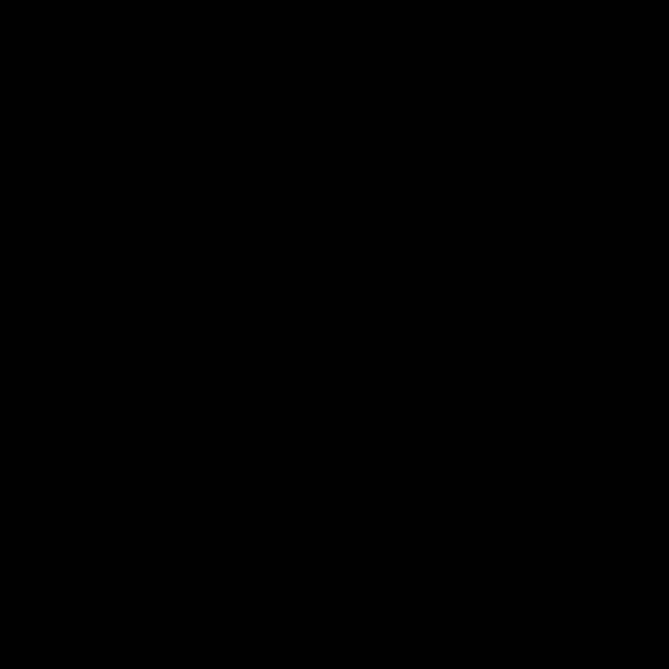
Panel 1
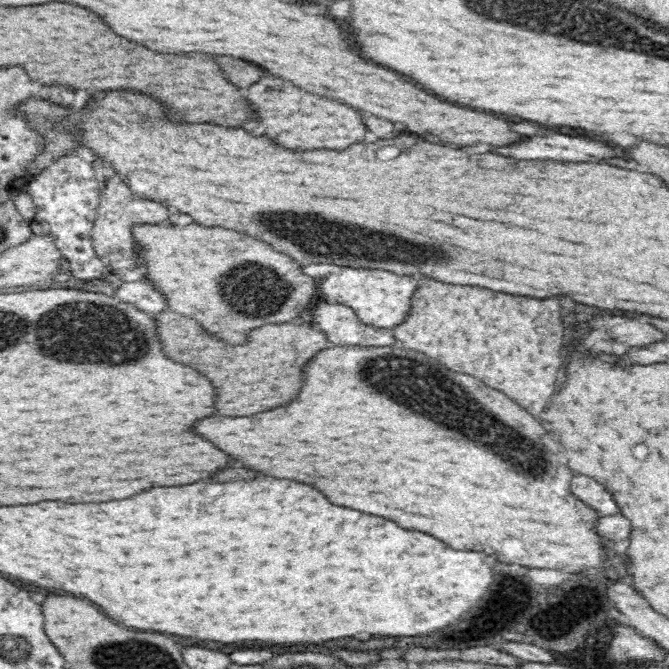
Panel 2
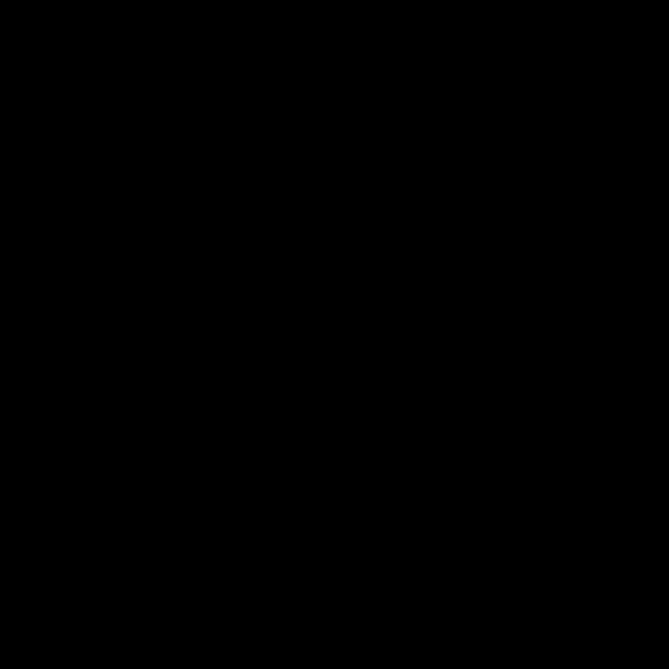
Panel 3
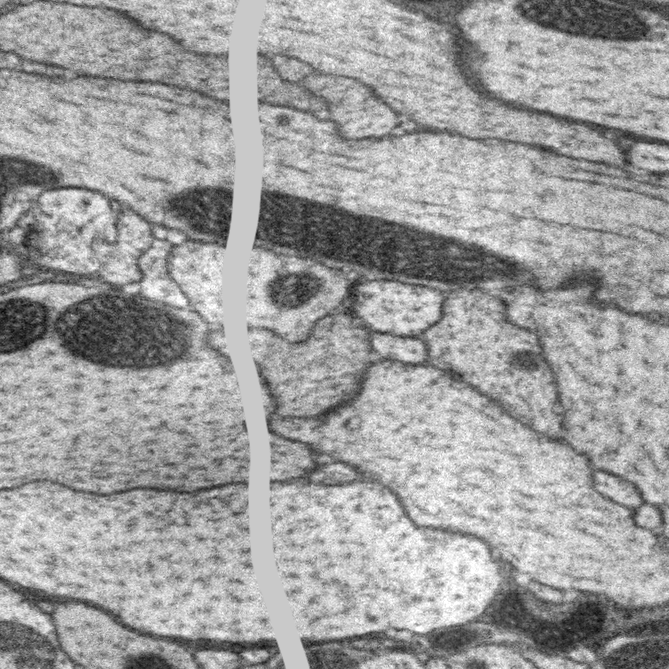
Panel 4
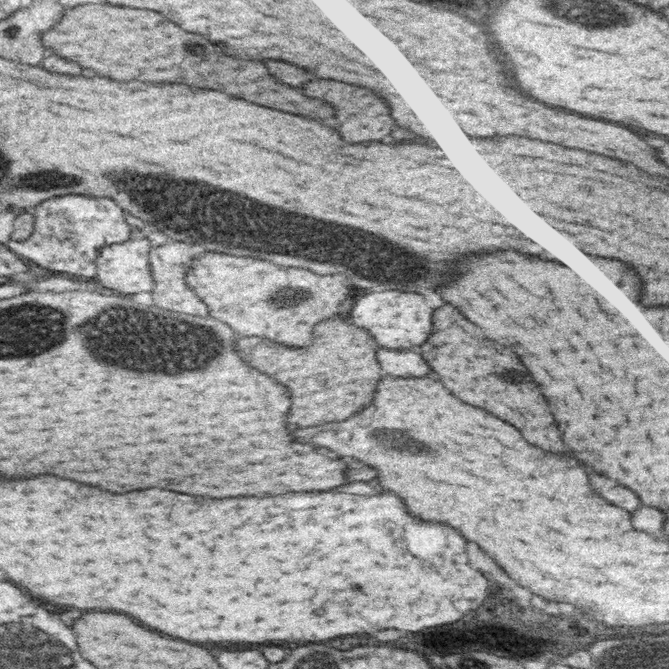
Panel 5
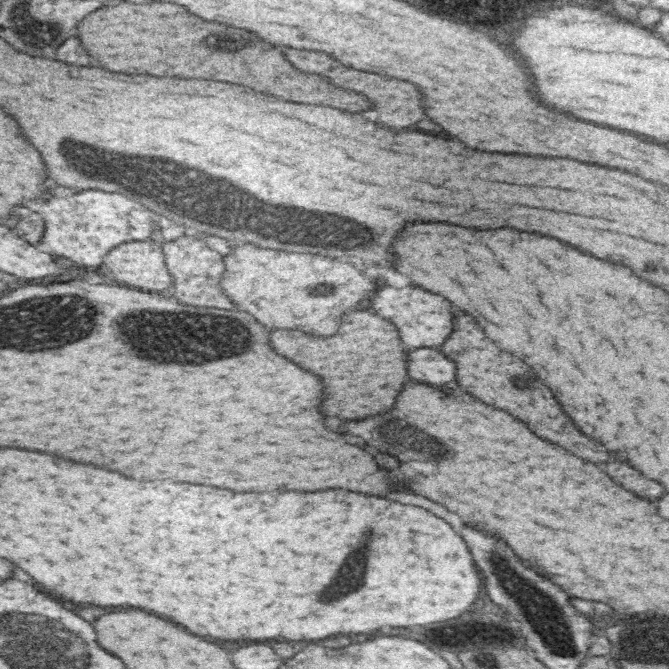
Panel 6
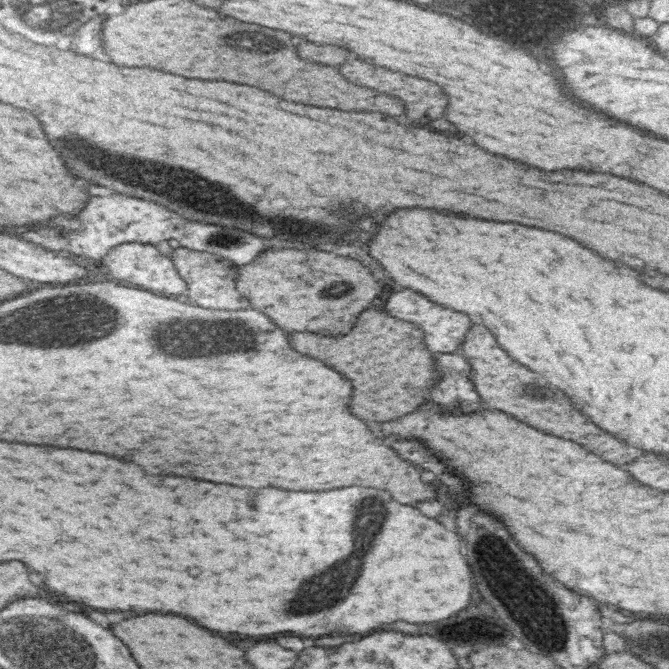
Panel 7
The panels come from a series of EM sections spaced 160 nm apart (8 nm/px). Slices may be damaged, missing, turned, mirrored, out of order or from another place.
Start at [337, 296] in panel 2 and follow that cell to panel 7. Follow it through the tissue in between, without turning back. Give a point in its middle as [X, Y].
[445, 329]

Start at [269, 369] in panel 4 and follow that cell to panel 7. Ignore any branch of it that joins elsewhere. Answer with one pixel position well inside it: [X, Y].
[385, 359]

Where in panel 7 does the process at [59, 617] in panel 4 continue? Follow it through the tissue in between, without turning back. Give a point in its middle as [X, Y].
[194, 664]

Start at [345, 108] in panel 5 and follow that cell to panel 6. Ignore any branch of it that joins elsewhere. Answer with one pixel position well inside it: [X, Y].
[399, 105]

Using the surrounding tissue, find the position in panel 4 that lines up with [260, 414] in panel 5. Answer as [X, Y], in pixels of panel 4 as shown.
[277, 406]

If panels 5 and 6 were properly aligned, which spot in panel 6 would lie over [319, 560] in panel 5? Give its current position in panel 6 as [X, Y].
[320, 559]

